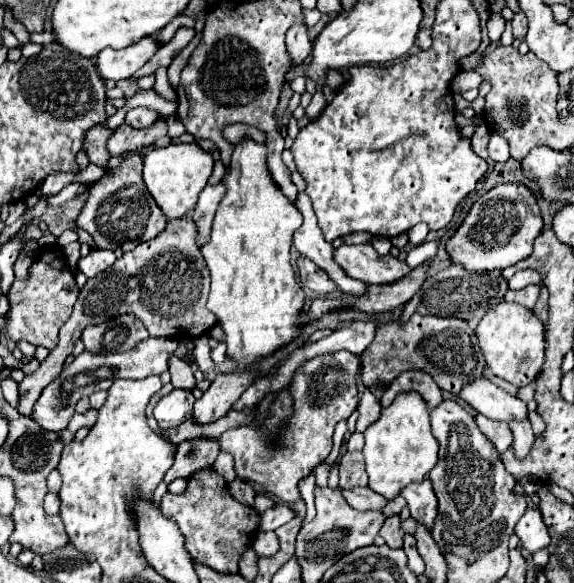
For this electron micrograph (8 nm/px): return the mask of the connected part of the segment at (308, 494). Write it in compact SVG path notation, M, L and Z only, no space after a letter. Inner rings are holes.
M313 473L309 474L299 482L299 490L302 499L306 503L306 516L303 520L302 526L313 520L316 516L316 509L314 503L314 489L316 486L316 479Z

